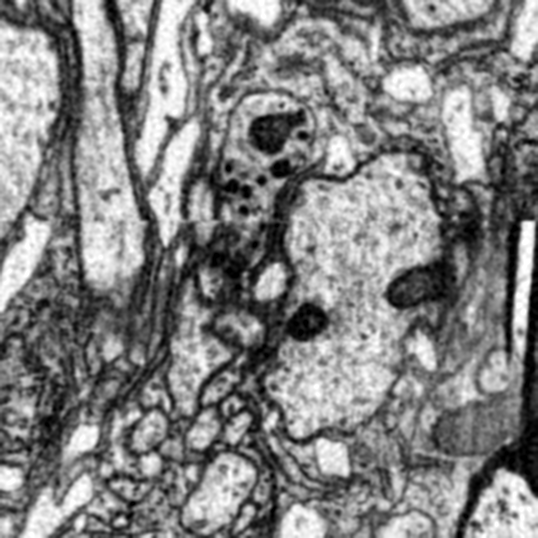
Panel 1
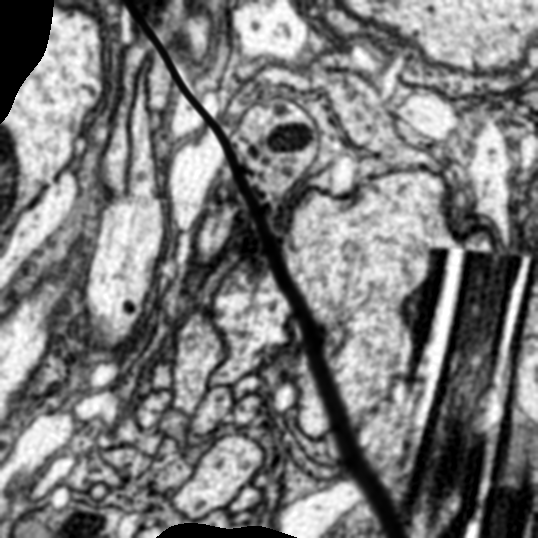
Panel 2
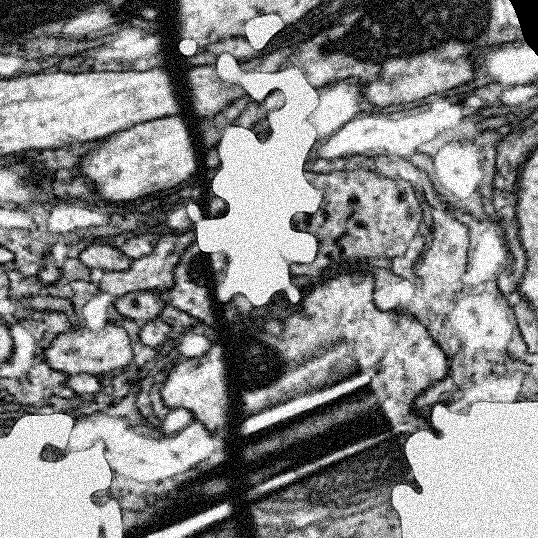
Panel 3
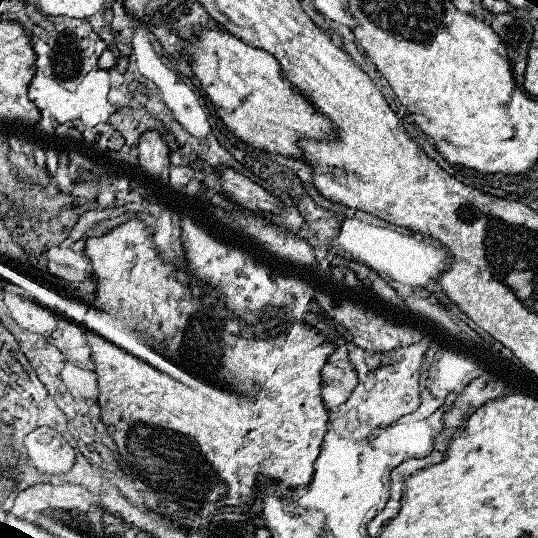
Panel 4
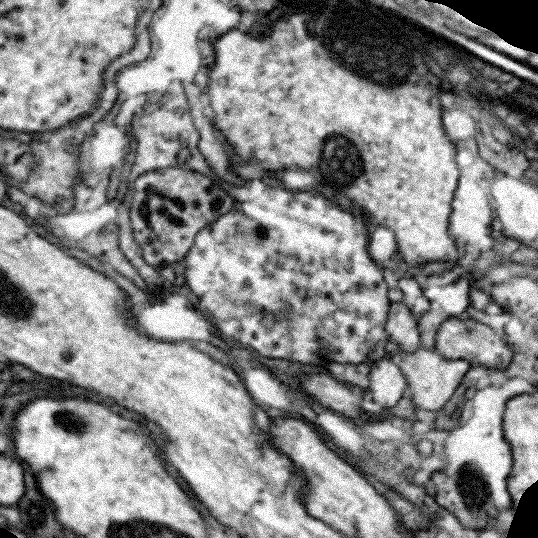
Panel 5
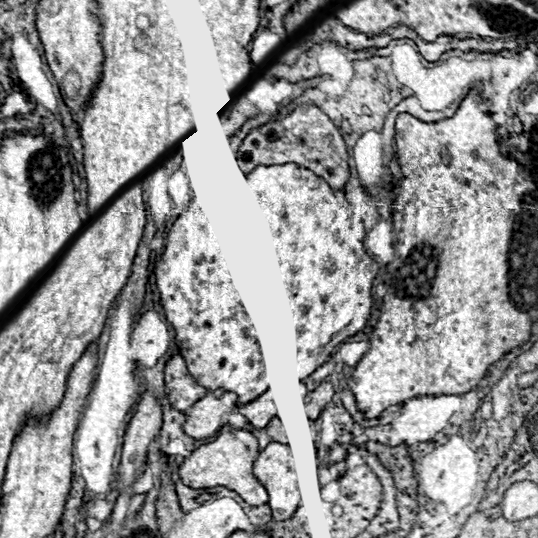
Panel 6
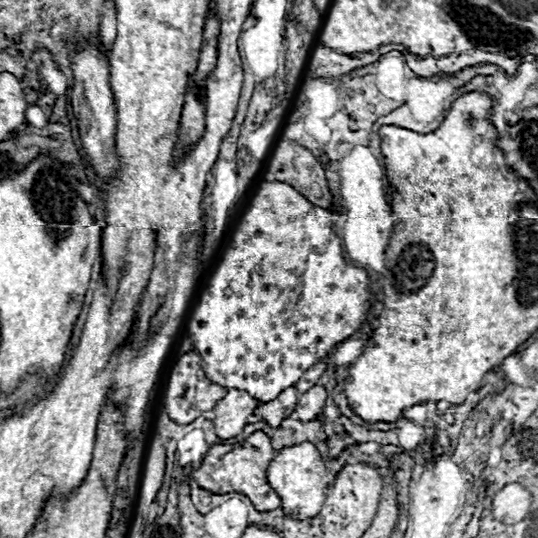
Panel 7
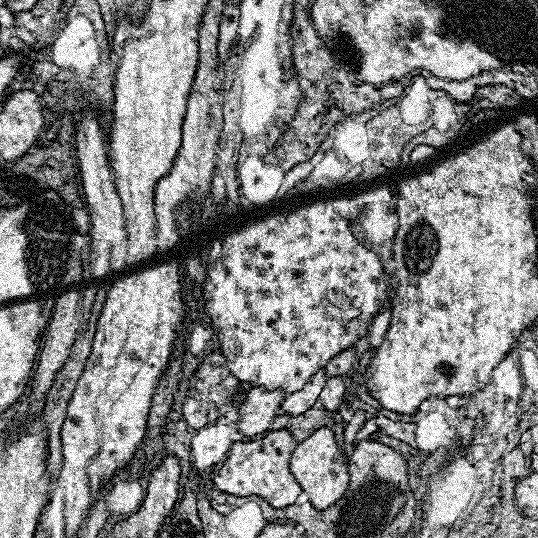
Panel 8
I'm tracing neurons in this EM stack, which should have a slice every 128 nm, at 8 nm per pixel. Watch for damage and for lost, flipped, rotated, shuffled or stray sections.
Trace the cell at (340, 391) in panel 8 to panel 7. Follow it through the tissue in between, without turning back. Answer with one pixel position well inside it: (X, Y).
(310, 407)

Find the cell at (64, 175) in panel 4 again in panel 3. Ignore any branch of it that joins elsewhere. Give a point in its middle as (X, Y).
(82, 384)

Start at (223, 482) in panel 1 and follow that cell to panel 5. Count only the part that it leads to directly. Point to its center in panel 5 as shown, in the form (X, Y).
(470, 340)

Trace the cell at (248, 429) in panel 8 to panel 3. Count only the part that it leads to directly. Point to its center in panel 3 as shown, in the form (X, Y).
(109, 259)

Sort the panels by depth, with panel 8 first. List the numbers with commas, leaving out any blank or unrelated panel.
8, 7, 6, 5, 4, 3, 2, 1

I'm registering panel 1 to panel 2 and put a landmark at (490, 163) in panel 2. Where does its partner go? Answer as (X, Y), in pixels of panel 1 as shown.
(479, 133)

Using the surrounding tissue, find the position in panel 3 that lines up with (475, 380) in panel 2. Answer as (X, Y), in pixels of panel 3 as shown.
(284, 509)

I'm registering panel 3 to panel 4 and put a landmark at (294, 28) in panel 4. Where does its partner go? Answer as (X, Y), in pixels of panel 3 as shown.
(102, 97)

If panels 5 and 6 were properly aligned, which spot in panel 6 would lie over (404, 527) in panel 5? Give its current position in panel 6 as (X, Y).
(50, 490)

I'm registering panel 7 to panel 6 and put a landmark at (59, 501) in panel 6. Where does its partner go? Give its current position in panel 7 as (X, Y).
(104, 509)

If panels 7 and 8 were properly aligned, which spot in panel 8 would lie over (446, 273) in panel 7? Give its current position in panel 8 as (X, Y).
(446, 258)

